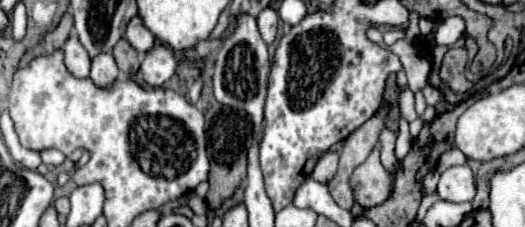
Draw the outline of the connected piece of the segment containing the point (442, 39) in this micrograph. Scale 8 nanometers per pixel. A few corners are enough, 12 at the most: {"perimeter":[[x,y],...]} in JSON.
{"perimeter":[[449,17],[435,31],[437,45],[455,45],[465,33],[461,17]]}

